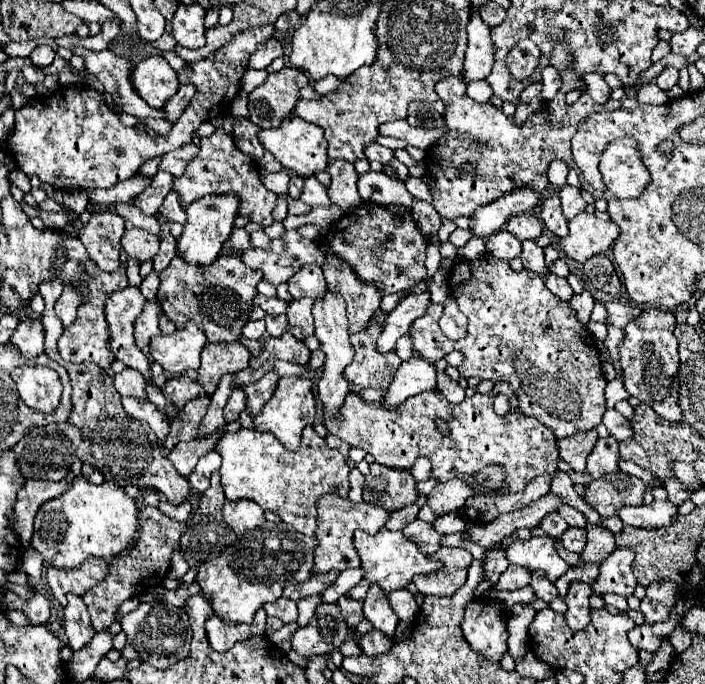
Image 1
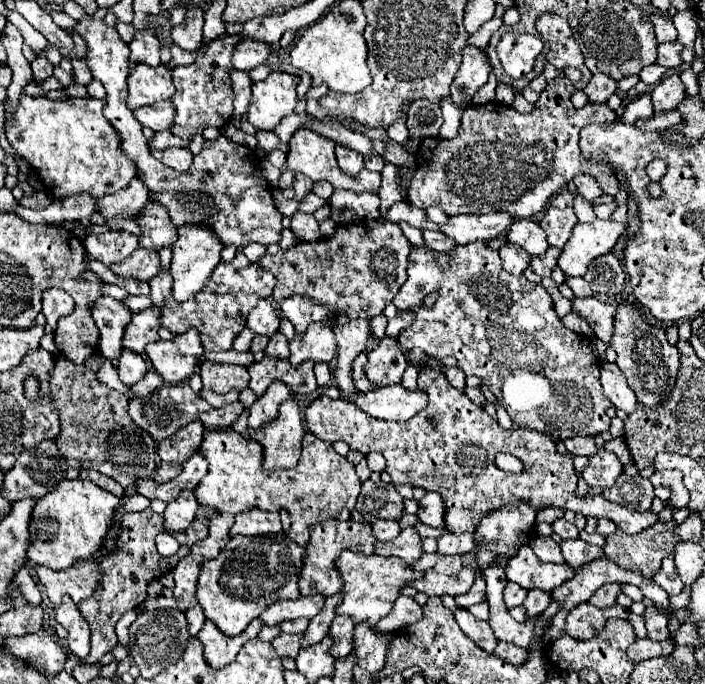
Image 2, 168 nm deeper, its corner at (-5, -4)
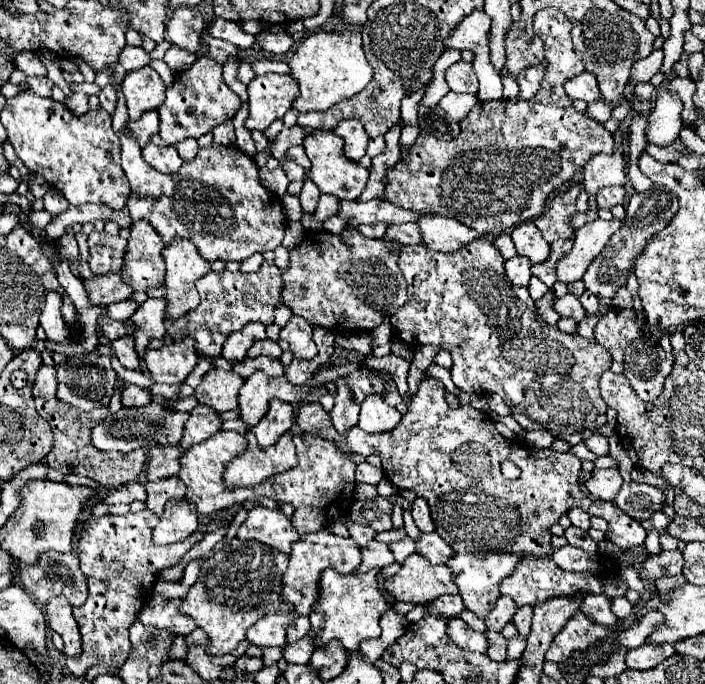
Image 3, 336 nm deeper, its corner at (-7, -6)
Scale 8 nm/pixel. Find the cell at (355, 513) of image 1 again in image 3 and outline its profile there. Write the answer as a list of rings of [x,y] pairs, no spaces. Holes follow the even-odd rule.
[[[322,529],[318,533],[308,533],[304,539],[296,541],[290,551],[290,563],[288,571],[284,573],[284,587],[282,587],[282,599],[294,605],[294,611],[298,615],[310,615],[312,603],[316,603],[316,583],[320,581],[320,575],[326,567],[334,567],[340,573],[352,573],[360,565],[360,545],[352,537],[340,537],[332,533],[330,529]]]

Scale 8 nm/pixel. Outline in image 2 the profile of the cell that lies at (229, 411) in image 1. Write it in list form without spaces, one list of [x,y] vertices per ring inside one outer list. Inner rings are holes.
[[[234,401],[234,403],[220,407],[220,409],[210,409],[208,413],[198,413],[198,419],[202,421],[202,425],[206,429],[226,429],[240,417],[242,411],[244,411],[242,403]]]

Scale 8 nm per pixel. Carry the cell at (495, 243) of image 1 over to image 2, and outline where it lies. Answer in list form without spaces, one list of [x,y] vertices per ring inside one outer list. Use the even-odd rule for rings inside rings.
[[[508,243],[506,247],[500,249],[500,259],[502,259],[502,267],[504,267],[508,273],[512,273],[512,275],[522,275],[522,273],[526,271],[526,267],[528,267],[530,255],[528,255],[522,247],[518,247],[518,245],[514,245],[514,243]]]

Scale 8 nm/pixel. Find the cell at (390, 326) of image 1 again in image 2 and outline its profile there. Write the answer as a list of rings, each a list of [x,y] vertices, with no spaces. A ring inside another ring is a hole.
[[[384,337],[376,349],[368,353],[368,363],[364,365],[364,373],[374,387],[398,385],[408,367],[406,355],[398,347],[398,339]]]

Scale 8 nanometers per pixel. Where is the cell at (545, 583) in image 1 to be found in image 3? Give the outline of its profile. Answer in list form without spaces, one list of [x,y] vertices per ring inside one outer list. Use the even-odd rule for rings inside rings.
[[[520,607],[514,615],[514,625],[516,625],[518,633],[526,637],[532,627],[532,607]]]

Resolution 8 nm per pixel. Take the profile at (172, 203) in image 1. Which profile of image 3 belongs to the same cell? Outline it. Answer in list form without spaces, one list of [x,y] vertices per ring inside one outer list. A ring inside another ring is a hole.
[[[146,219],[136,221],[130,227],[122,277],[134,291],[148,291],[164,283],[164,247],[164,241],[160,239],[160,235],[156,235],[156,229]]]

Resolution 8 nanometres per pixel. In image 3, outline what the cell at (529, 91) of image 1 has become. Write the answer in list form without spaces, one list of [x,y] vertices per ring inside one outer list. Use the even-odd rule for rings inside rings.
[[[544,65],[538,67],[530,67],[526,71],[522,71],[516,81],[520,85],[520,99],[532,99],[536,95],[536,91],[540,89],[540,83],[544,79]]]

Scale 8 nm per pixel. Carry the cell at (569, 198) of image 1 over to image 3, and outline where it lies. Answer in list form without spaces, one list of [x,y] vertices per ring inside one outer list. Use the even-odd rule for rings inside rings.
[[[620,131],[614,133],[614,139],[614,155],[594,155],[582,169],[582,187],[588,195],[596,195],[602,187],[626,183],[626,167],[620,149]]]

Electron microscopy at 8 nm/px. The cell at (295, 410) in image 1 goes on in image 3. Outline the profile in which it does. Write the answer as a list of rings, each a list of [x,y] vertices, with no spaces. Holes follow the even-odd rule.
[[[250,431],[246,433],[246,439],[250,441],[248,451],[226,465],[224,471],[226,487],[236,487],[236,485],[256,487],[270,475],[290,471],[298,463],[290,433],[284,433],[278,443],[266,449],[258,447],[256,437]]]

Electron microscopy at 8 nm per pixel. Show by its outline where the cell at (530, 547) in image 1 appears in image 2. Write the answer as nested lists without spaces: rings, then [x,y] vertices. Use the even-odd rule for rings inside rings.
[[[528,545],[518,549],[518,555],[506,563],[506,577],[512,583],[518,583],[522,589],[540,589],[550,593],[564,581],[574,577],[574,569],[566,563],[544,563],[540,561]]]

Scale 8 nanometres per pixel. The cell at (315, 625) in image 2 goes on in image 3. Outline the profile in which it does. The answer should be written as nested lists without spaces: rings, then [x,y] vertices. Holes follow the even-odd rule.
[[[306,635],[306,639],[300,639],[296,643],[290,643],[284,649],[284,659],[288,663],[298,663],[298,665],[306,665],[308,659],[312,657],[314,647],[312,647],[312,635]]]

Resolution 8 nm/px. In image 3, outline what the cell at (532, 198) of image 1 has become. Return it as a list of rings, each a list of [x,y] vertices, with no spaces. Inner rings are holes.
[[[428,215],[418,221],[424,245],[434,251],[456,251],[476,239],[476,231],[460,225],[458,219]]]

